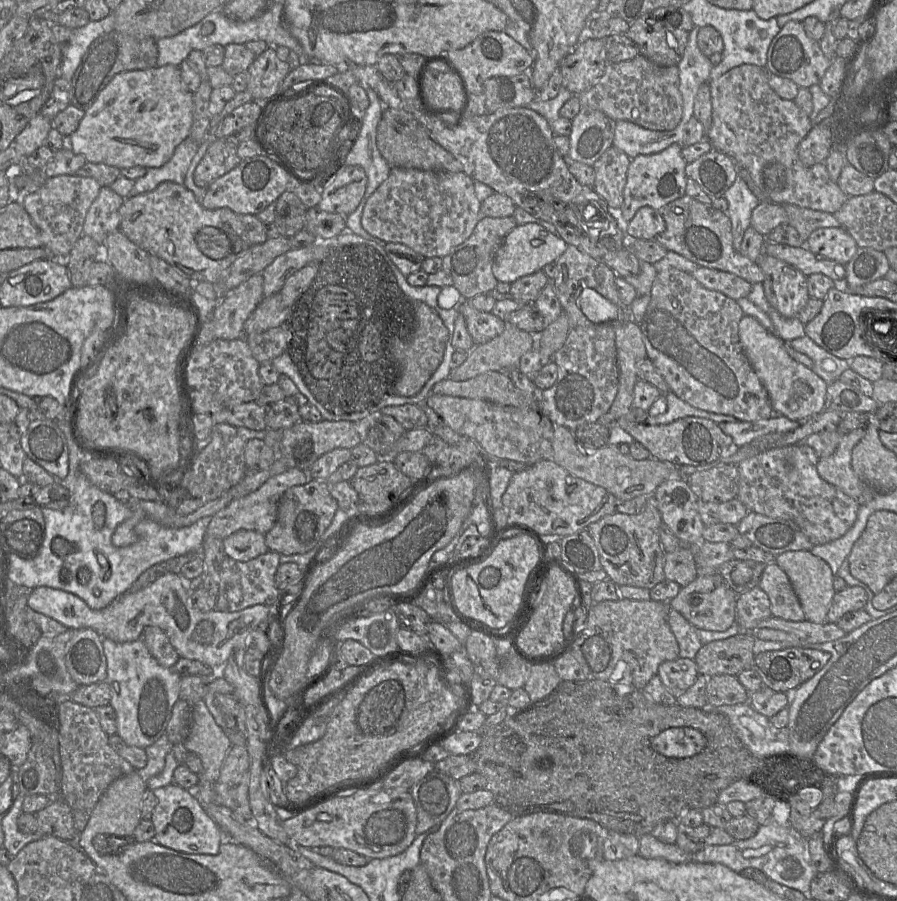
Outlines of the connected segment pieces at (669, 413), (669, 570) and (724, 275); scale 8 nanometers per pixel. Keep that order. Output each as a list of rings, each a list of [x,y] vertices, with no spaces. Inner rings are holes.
[[[672,391],[663,394],[667,401],[667,410],[665,413],[655,416],[648,416],[647,424],[650,425],[663,425],[672,423],[678,419],[685,417],[700,417],[710,419],[717,424],[725,422],[741,422],[737,418],[731,415],[717,414],[709,411],[705,411],[699,408],[695,408],[678,398]]]
[[[680,546],[666,553],[664,573],[666,580],[677,582],[682,587],[694,581],[699,576],[699,571],[691,547]]]
[[[699,267],[691,275],[706,289],[720,292],[733,300],[748,297],[753,286],[734,274],[705,267]]]

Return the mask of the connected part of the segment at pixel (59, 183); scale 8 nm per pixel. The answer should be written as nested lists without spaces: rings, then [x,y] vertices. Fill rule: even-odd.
[[[60,175],[47,178],[42,186],[21,198],[21,204],[38,228],[42,244],[50,251],[47,259],[66,259],[77,240],[84,235],[83,225],[101,185],[93,178]]]

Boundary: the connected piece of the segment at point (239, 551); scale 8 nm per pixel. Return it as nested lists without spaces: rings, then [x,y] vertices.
[[[239,530],[222,541],[226,556],[240,562],[252,560],[269,551],[265,535],[255,531]]]

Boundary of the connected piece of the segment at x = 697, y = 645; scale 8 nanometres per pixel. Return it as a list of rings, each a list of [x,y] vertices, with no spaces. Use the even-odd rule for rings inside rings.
[[[668,605],[668,623],[679,644],[680,657],[694,659],[703,646],[698,628]]]

